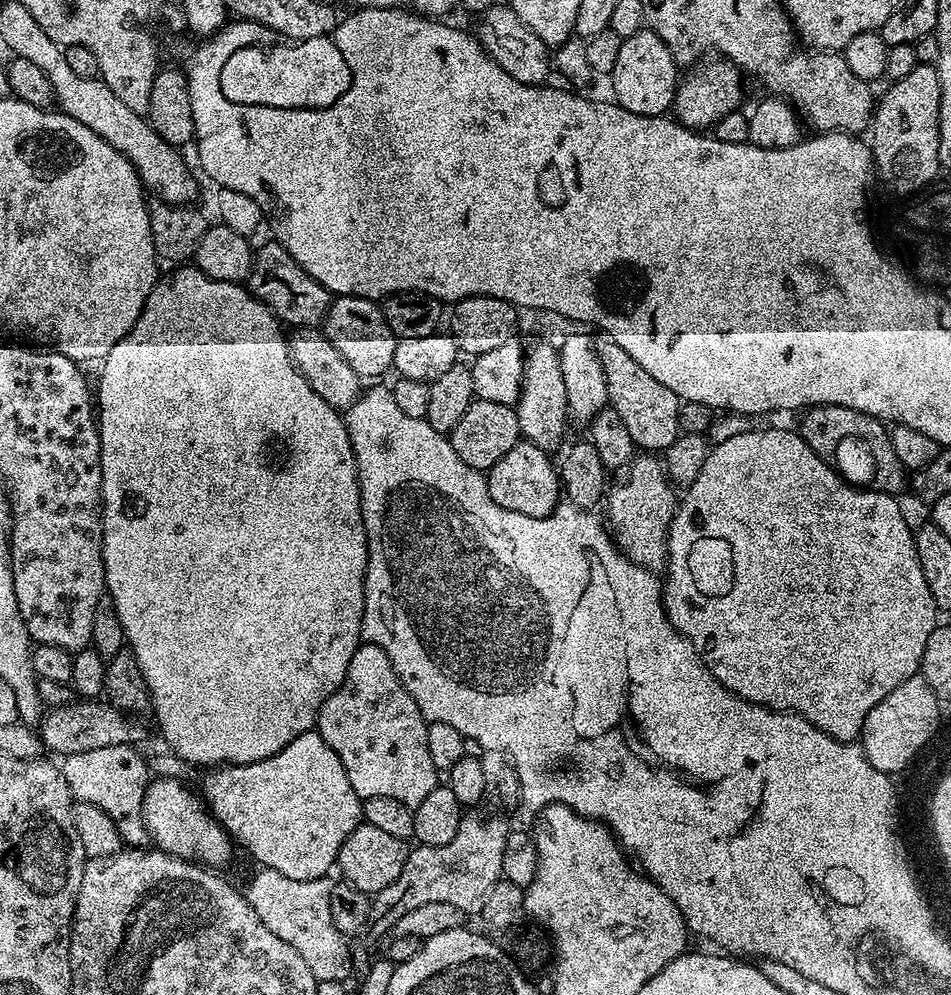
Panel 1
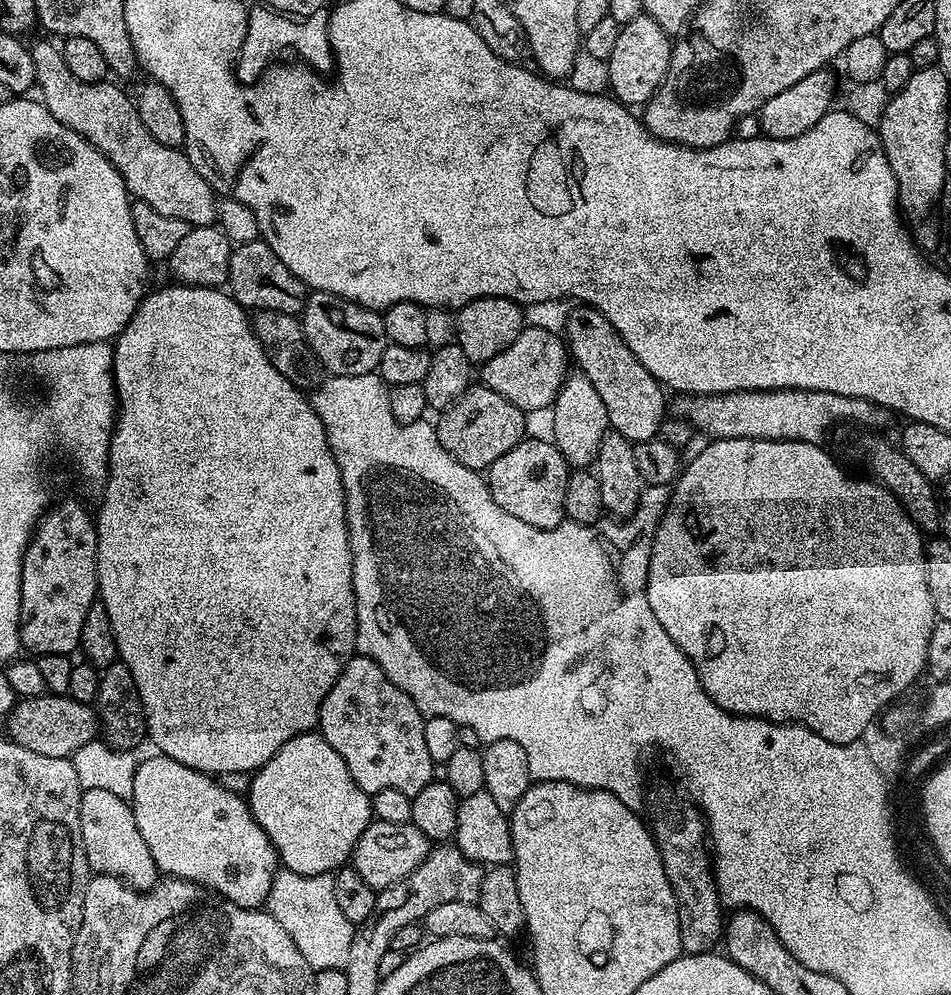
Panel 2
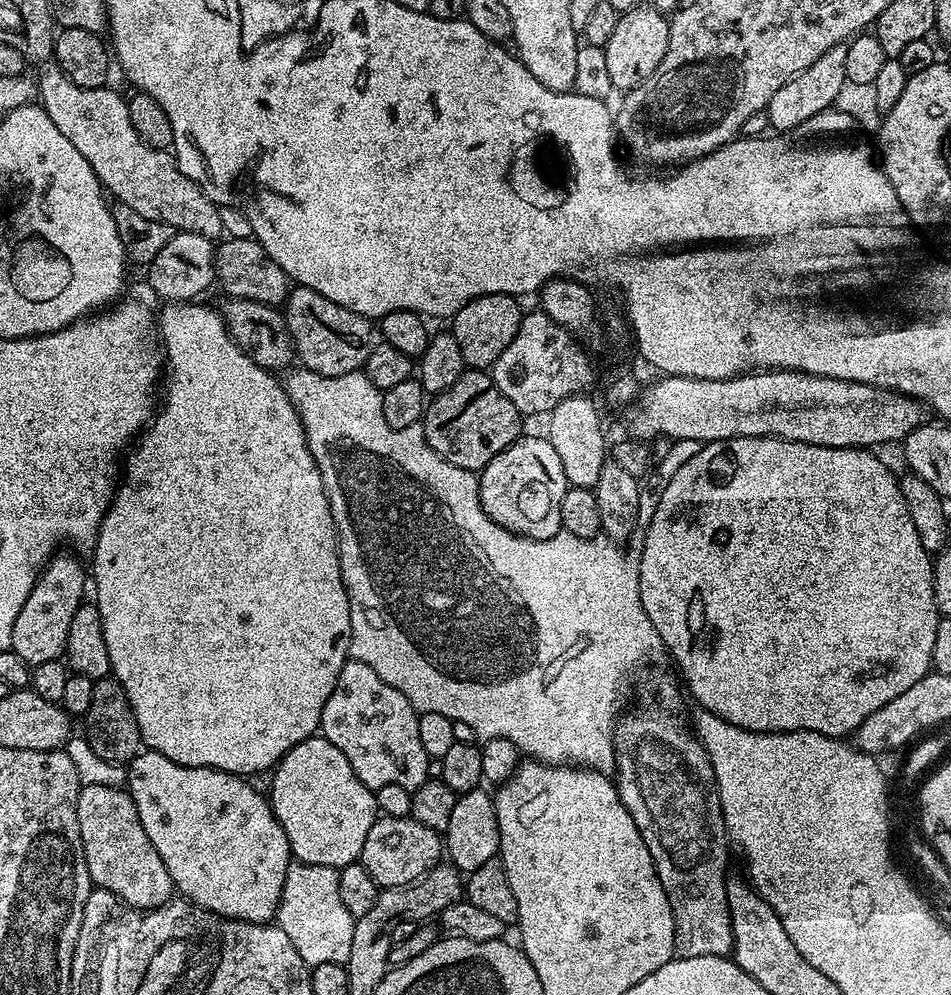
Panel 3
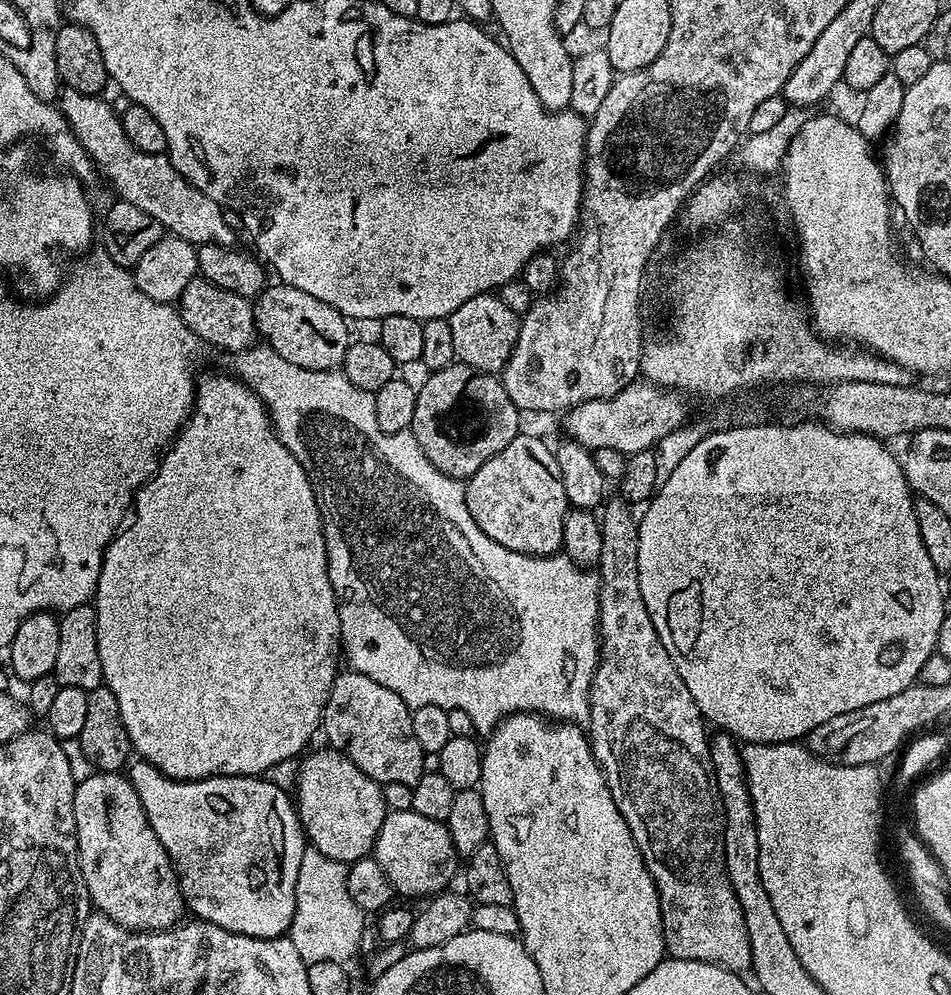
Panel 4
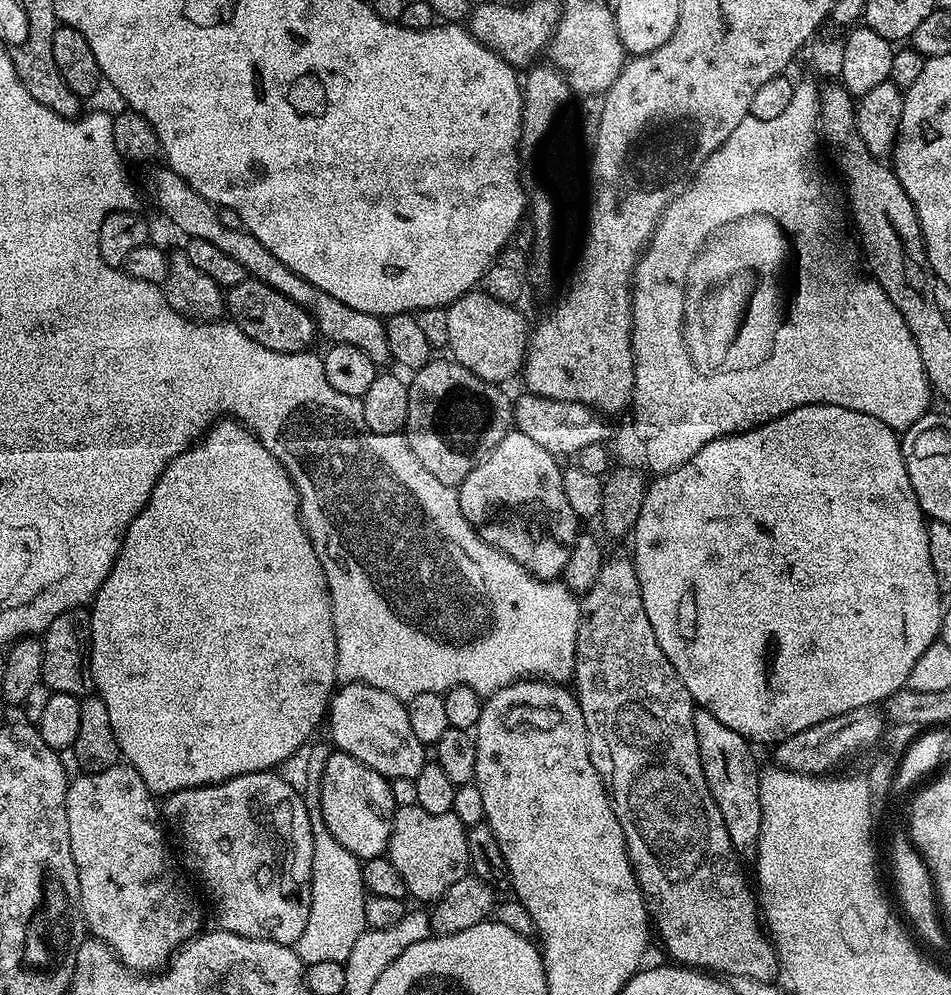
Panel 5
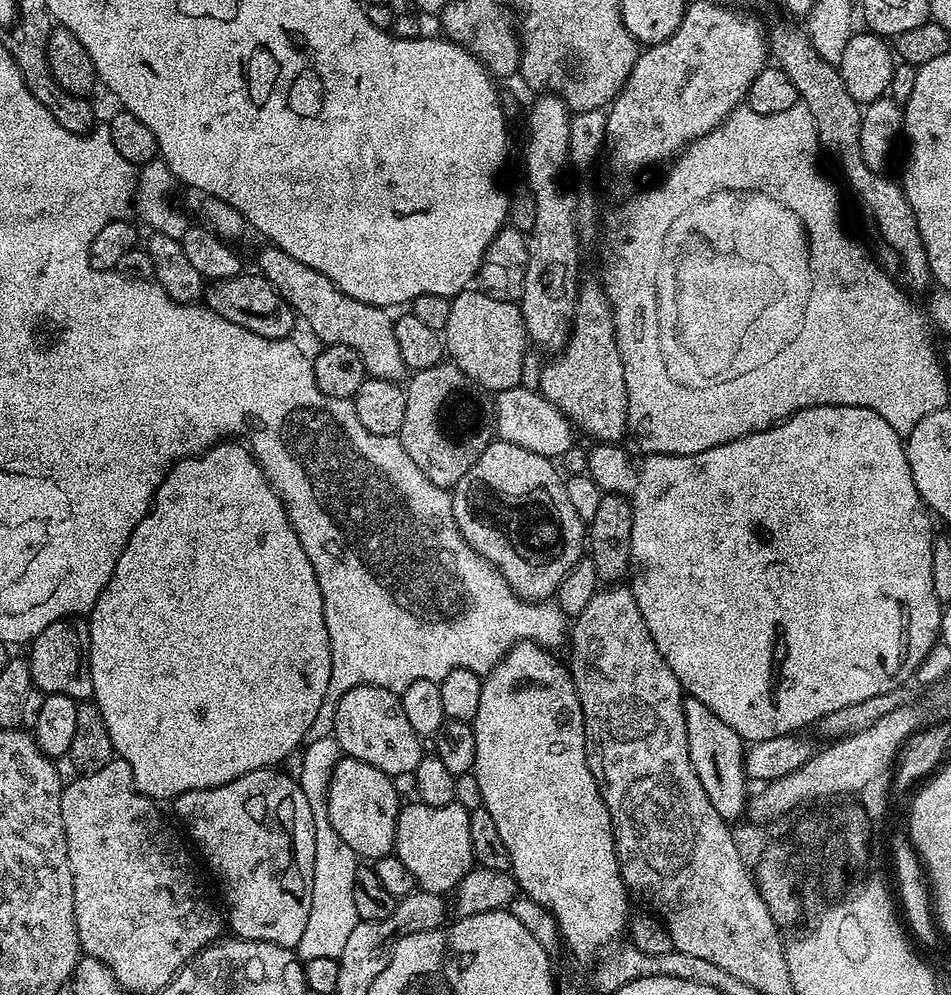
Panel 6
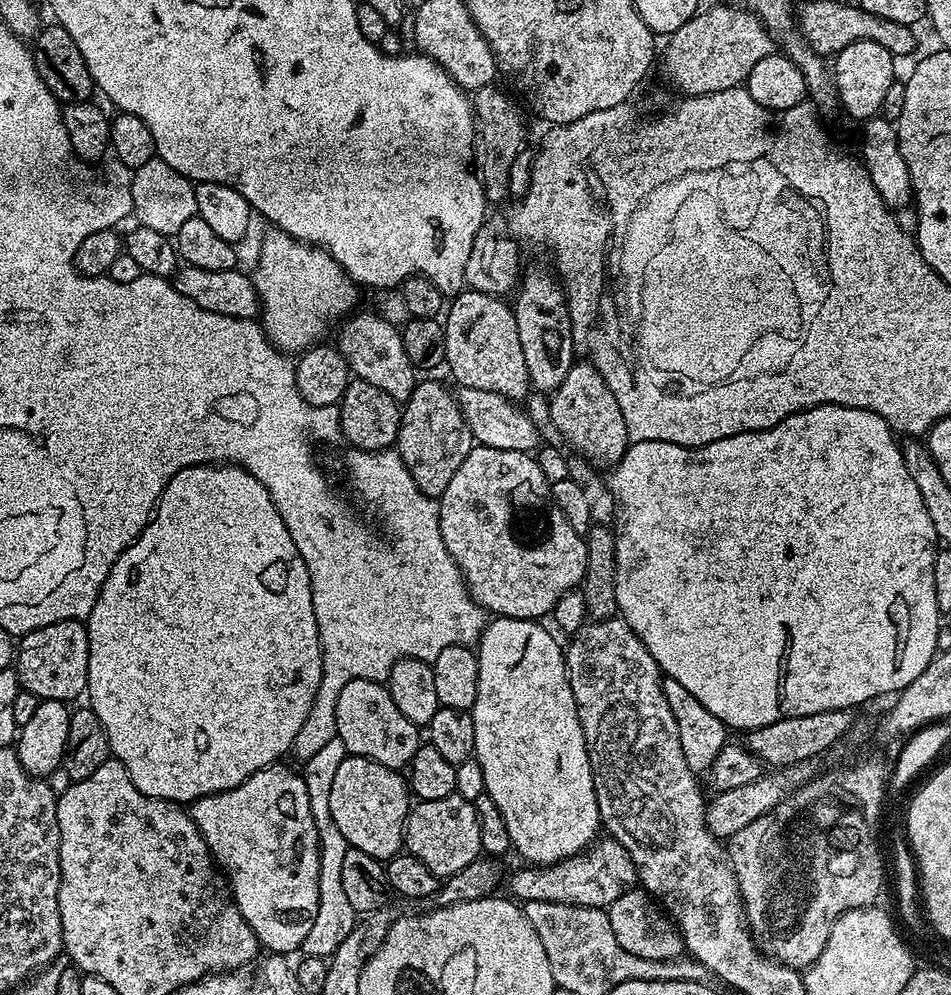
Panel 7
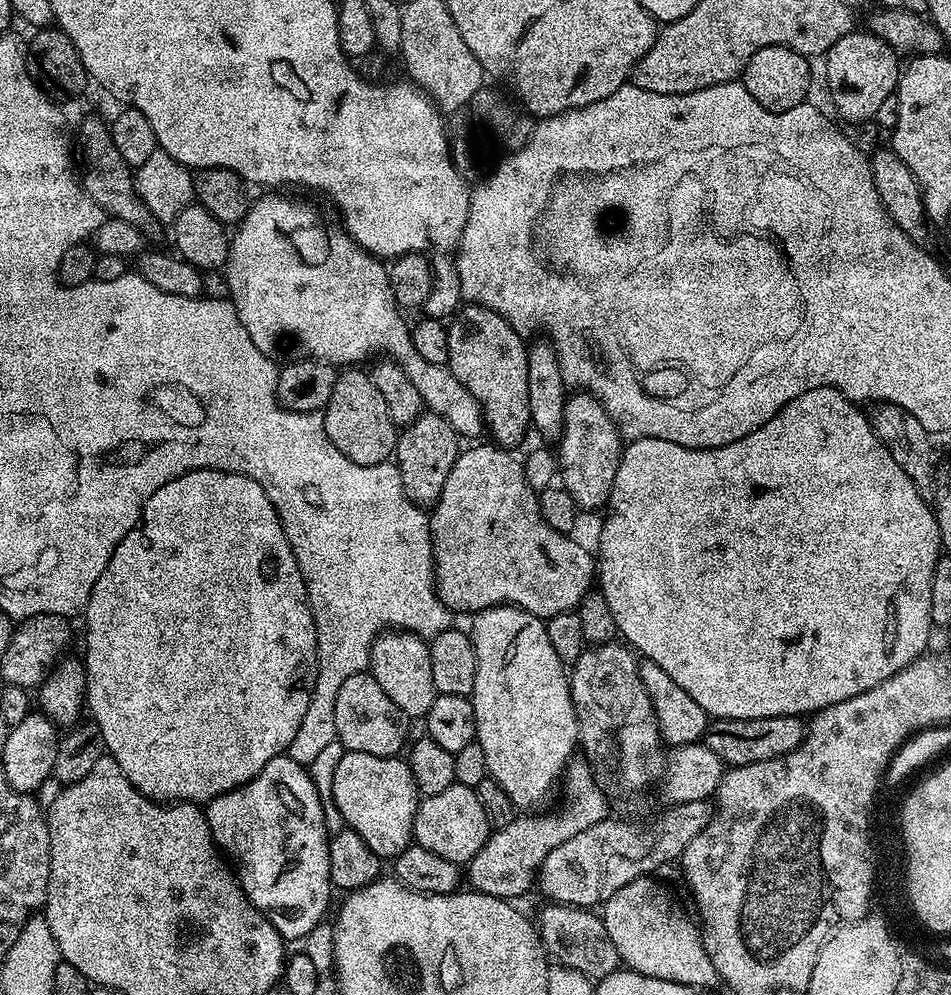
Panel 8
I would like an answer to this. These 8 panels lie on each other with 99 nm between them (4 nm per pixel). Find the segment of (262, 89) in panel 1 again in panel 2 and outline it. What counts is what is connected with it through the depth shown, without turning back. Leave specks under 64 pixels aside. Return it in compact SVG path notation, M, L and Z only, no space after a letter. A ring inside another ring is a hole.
M253 5L248 11L246 36L243 38L240 52L234 65L234 75L242 84L252 84L261 74L271 67L279 57L278 54L288 48L294 48L301 61L321 74L328 74L335 67L332 47L329 44L328 18L329 11L320 9L314 11L304 21L298 23L289 15L279 13L267 5ZM297 24L301 24L298 26Z

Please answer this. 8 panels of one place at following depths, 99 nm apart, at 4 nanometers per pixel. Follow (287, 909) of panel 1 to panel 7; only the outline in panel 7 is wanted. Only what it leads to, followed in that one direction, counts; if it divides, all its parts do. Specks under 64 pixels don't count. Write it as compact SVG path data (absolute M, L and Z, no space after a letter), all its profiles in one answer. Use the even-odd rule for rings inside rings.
M335 734L314 753L314 758L303 761L302 775L306 794L310 798L310 810L316 823L316 833L320 843L320 857L318 858L318 914L314 914L314 926L310 926L310 934L306 934L302 945L303 955L331 957L332 953L346 942L346 938L358 923L358 913L346 898L342 886L342 861L346 858L348 843L342 838L342 830L334 822L330 814L330 790L338 771L338 766L349 756L342 738Z

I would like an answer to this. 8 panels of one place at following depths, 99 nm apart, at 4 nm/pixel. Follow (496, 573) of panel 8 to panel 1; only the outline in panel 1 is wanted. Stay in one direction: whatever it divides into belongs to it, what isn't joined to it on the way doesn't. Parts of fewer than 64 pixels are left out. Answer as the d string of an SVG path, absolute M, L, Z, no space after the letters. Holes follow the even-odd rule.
M521 442L515 444L510 451L502 454L494 466L487 469L486 479L490 498L498 502L506 510L514 510L514 514L530 514L530 518L544 518L556 509L562 500L560 474L557 465L547 451L537 444Z

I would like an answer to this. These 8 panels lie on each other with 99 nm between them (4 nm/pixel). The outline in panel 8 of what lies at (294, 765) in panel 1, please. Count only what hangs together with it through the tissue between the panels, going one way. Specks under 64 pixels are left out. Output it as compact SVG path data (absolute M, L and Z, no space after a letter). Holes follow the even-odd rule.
M345 751L334 770L334 802L345 825L353 828L382 858L395 858L413 843L418 791L407 759L399 755L379 756Z

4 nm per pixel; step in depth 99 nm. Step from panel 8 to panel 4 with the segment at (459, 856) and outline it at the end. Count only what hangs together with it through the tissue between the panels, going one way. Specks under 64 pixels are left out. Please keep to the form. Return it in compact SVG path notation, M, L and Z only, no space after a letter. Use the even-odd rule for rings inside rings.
M412 809L389 811L382 830L378 830L374 855L399 895L401 892L404 896L431 898L445 891L451 885L448 883L458 876L458 853L447 823L426 818Z

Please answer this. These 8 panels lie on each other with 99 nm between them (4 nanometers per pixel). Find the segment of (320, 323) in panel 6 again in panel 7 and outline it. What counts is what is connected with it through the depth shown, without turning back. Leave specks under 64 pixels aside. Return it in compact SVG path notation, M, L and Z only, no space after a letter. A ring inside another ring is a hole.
M359 312L349 315L339 325L341 328L338 347L347 358L349 369L359 379L370 382L370 386L378 386L378 390L390 394L392 400L407 402L417 386L418 372L403 348L401 333L390 321L383 320L372 312Z

